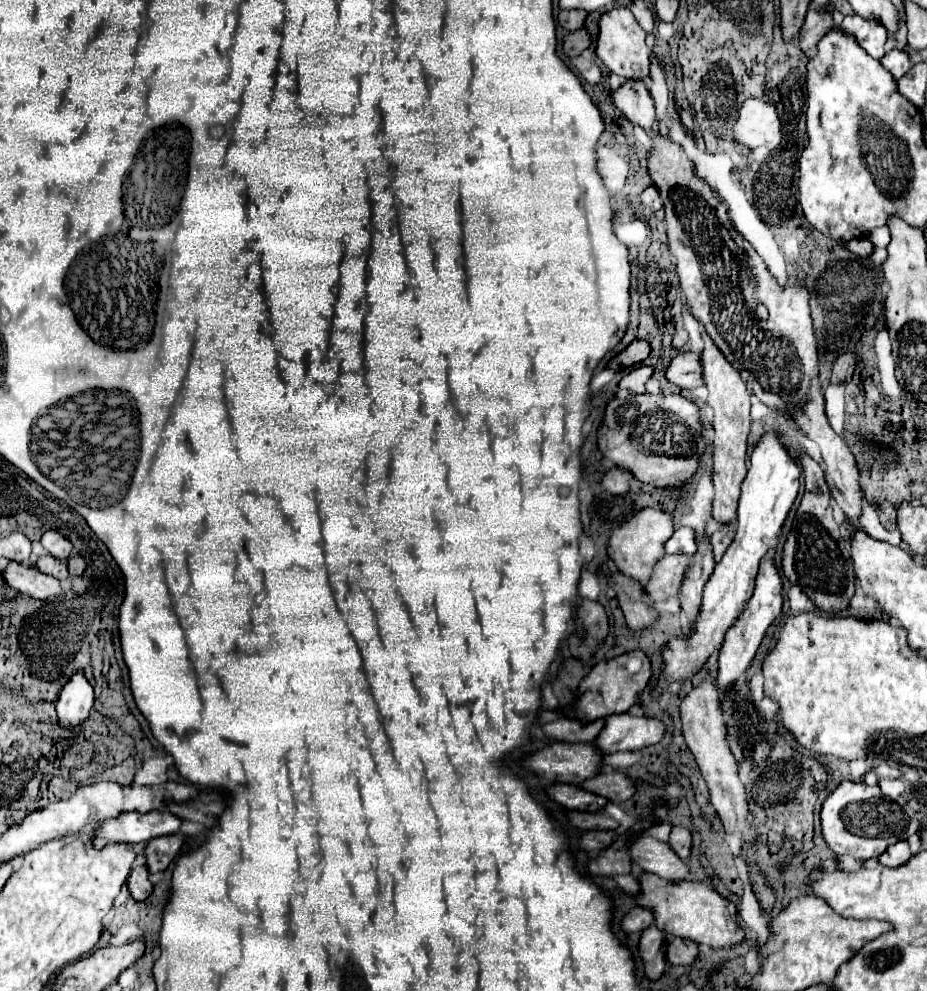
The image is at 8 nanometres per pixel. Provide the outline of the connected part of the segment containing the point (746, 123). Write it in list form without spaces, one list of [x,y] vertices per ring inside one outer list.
[[[750,98],[740,108],[734,124],[734,138],[748,148],[778,148],[782,142],[782,120],[772,102],[764,98]]]

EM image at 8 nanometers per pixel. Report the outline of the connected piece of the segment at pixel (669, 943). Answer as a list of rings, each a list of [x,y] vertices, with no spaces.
[[[666,936],[666,960],[672,966],[690,966],[698,956],[698,944],[686,938]]]

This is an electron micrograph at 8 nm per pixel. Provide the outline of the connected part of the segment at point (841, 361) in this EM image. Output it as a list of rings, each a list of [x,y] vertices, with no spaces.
[[[852,352],[838,356],[838,360],[834,362],[834,368],[832,368],[832,384],[838,384],[842,380],[850,380],[856,370],[856,362],[858,362],[858,358]]]

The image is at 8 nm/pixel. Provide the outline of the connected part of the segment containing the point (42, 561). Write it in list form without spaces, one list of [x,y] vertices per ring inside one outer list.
[[[40,556],[38,562],[36,562],[36,566],[38,566],[40,572],[44,572],[44,574],[48,574],[48,576],[54,576],[54,578],[58,578],[58,580],[66,580],[66,578],[68,578],[68,568],[66,568],[66,564],[64,564],[62,560],[54,558],[54,556]]]

